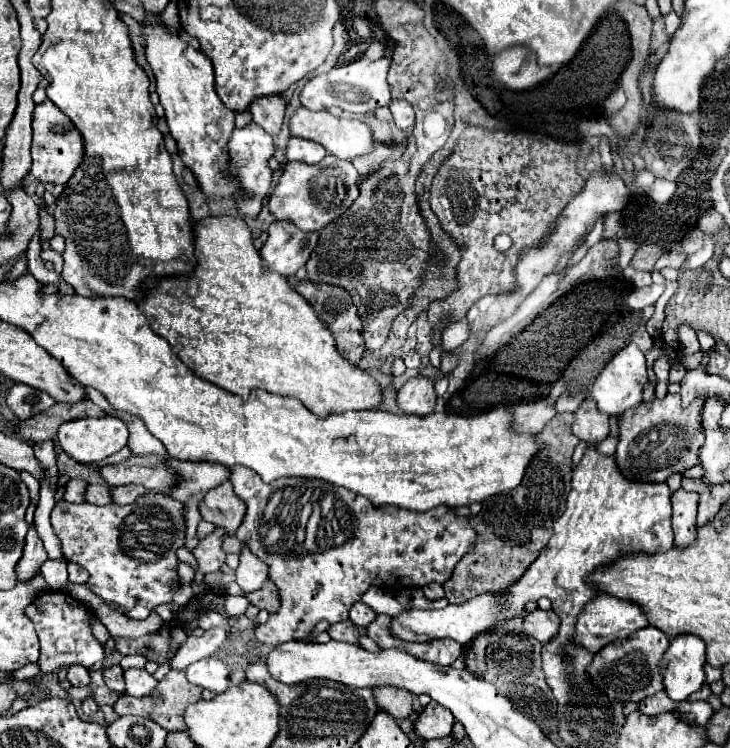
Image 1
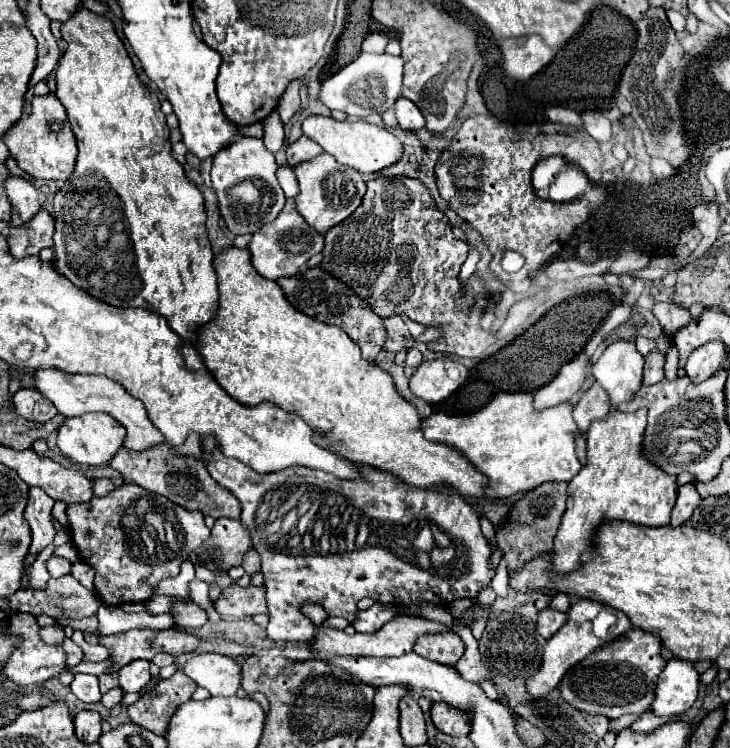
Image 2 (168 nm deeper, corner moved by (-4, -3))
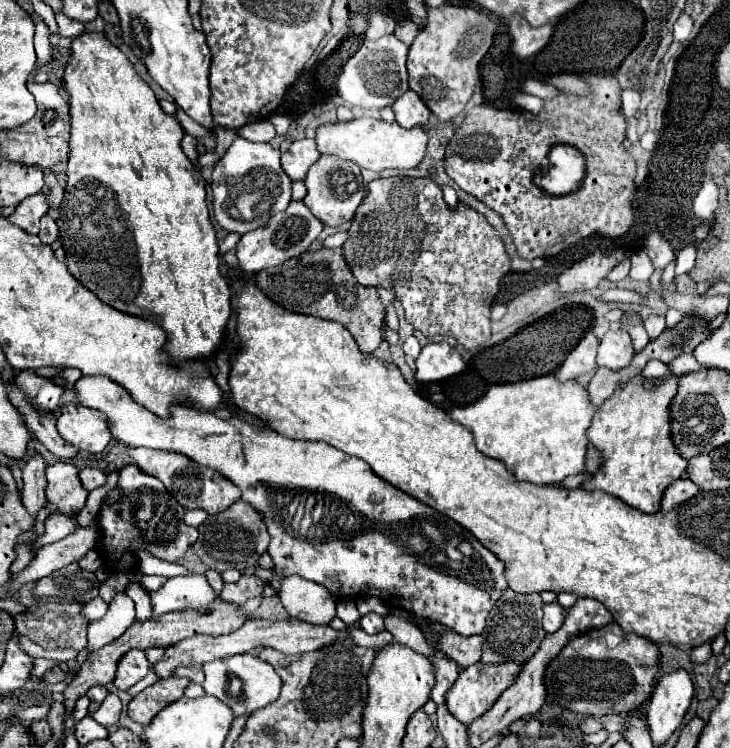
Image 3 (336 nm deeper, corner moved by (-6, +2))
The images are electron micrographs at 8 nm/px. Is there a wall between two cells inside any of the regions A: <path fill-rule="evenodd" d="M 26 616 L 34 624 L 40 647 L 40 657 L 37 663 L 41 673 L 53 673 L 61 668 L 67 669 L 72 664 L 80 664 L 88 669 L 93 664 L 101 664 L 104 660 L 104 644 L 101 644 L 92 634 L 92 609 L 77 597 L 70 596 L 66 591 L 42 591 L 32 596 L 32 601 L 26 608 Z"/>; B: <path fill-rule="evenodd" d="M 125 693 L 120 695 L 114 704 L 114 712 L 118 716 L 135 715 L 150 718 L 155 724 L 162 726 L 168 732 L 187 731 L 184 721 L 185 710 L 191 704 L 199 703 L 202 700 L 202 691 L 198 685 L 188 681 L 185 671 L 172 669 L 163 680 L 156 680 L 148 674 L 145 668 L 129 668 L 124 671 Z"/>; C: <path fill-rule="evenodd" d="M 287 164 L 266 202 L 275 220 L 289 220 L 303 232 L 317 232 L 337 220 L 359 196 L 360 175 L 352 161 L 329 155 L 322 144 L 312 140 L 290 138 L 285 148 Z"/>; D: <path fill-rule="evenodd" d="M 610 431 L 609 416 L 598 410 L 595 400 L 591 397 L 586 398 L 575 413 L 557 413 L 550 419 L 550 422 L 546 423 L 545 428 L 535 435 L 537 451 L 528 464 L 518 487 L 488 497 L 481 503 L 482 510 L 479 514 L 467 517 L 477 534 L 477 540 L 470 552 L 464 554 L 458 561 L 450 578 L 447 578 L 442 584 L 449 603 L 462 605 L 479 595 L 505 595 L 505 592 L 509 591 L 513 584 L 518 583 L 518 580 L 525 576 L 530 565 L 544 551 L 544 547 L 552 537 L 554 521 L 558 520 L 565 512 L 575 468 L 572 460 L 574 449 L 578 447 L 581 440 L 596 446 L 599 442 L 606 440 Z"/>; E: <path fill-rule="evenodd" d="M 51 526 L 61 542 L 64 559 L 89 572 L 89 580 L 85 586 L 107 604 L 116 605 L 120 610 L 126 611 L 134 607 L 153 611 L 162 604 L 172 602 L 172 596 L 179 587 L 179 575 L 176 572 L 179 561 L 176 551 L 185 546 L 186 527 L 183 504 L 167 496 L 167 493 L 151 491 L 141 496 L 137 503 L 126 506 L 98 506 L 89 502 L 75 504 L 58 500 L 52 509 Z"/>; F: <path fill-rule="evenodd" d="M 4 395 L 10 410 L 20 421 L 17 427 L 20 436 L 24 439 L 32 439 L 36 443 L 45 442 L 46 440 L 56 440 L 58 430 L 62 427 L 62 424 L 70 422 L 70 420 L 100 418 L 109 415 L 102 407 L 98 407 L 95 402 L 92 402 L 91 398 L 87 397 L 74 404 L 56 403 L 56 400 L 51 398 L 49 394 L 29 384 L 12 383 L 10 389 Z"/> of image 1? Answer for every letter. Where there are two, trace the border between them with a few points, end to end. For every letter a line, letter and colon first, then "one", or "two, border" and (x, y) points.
A: one
B: two, border (159, 681), (156, 689), (148, 695), (136, 697), (125, 693)
C: two, border (329, 155), (326, 155), (318, 163), (313, 164), (299, 160), (288, 161)
D: two, border (574, 413), (570, 430), (579, 440)
E: one
F: two, border (55, 403), (44, 411), (20, 422)

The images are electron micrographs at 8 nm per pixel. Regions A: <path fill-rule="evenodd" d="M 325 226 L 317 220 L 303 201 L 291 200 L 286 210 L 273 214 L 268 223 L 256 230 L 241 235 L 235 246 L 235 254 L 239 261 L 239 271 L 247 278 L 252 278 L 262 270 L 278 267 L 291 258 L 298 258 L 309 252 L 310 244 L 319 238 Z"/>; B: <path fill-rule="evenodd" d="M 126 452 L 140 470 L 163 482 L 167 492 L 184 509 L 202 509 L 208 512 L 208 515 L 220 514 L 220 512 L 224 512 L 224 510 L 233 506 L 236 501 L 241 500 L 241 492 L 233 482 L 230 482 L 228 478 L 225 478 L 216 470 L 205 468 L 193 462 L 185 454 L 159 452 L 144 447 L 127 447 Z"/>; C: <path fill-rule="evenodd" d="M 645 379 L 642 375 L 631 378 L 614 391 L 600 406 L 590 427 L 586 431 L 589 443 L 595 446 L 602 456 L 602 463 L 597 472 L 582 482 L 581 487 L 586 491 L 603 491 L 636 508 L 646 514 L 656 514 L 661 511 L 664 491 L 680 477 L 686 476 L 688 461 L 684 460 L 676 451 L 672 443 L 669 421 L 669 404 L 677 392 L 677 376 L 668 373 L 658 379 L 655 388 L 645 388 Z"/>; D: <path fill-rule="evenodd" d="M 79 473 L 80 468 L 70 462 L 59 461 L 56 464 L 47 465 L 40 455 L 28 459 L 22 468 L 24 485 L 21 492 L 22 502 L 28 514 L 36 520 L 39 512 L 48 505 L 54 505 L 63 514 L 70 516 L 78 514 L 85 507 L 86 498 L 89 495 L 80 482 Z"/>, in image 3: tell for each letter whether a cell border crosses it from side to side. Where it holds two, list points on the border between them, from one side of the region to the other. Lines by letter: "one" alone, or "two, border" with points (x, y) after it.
A: one
B: one
C: one
D: two, border (47, 465), (44, 470), (44, 476), (46, 480), (45, 495), (49, 504)

